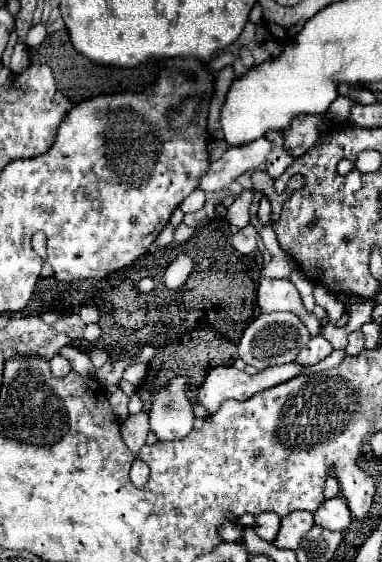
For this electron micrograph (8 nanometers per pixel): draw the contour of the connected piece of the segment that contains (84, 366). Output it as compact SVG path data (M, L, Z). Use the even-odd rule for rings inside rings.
M63 346L63 348L59 350L59 354L61 354L61 356L65 356L65 358L71 362L71 366L73 366L73 370L75 370L77 374L89 376L89 374L93 374L93 372L95 372L95 368L93 368L93 364L91 364L89 356L87 356L85 352L77 350L75 346Z

